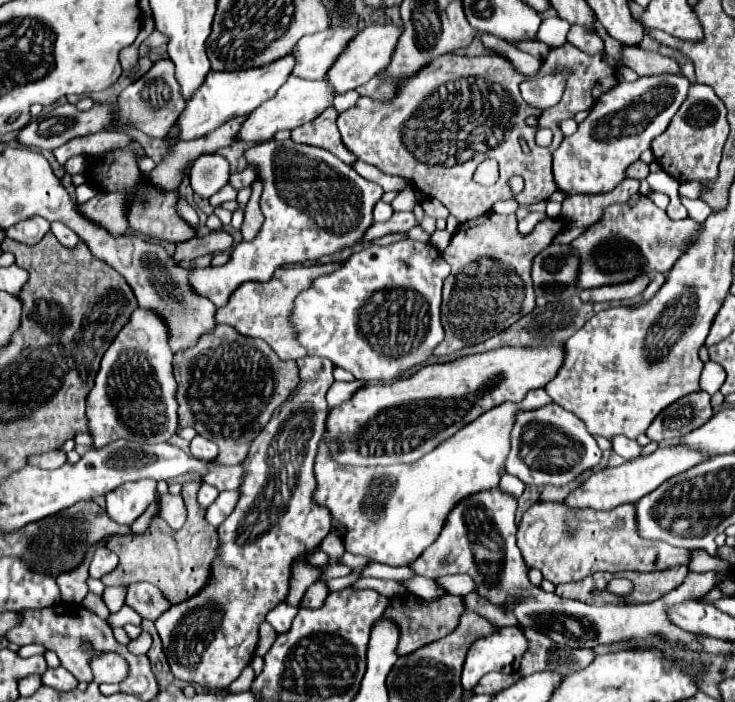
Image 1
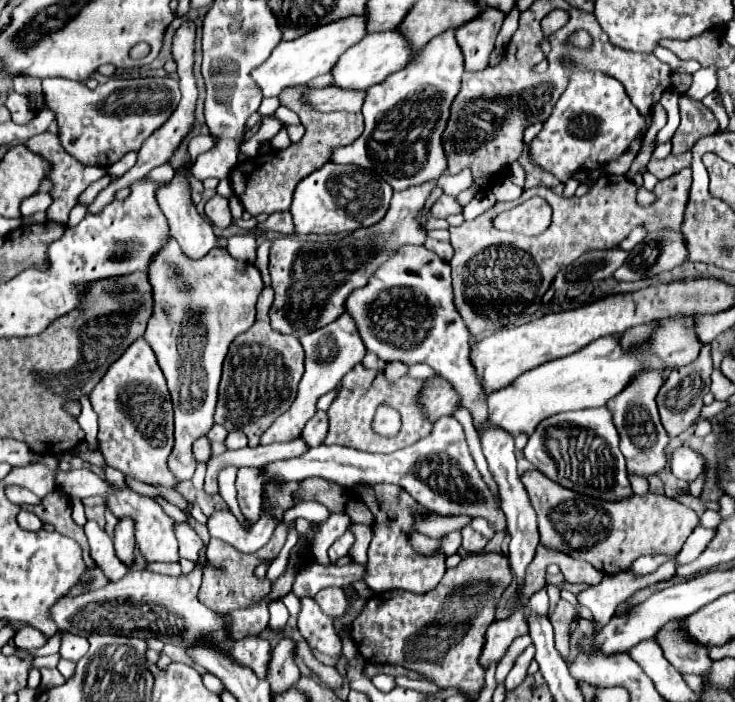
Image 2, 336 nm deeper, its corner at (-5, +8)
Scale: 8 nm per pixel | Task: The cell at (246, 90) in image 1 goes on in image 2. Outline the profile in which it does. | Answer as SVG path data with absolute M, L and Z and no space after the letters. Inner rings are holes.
M349 16L341 18L329 24L323 24L301 38L295 38L291 42L281 42L275 52L259 66L255 72L251 72L251 78L255 80L257 88L265 98L277 98L287 88L297 88L309 84L313 78L327 74L335 60L351 46L357 44L361 38L365 38L365 16Z

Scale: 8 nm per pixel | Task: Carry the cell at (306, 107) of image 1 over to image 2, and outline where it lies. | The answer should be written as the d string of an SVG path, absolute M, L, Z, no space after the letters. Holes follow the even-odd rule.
M389 30L389 32L379 32L379 34L371 34L365 36L359 44L353 44L343 56L339 56L339 60L335 62L335 68L331 70L333 76L333 86L341 88L341 90L367 90L373 84L383 82L389 74L401 70L407 66L407 62L411 60L411 56L417 50L413 50L409 46L409 42L397 32L397 30Z

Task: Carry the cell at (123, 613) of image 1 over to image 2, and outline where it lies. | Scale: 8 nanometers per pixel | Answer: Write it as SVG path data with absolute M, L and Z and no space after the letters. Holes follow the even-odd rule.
M57 630L57 634L55 634L55 636L51 636L51 638L49 638L49 642L47 642L43 648L39 648L39 650L33 650L31 654L33 654L33 656L57 654L57 652L59 652L59 632L61 632L61 630Z

